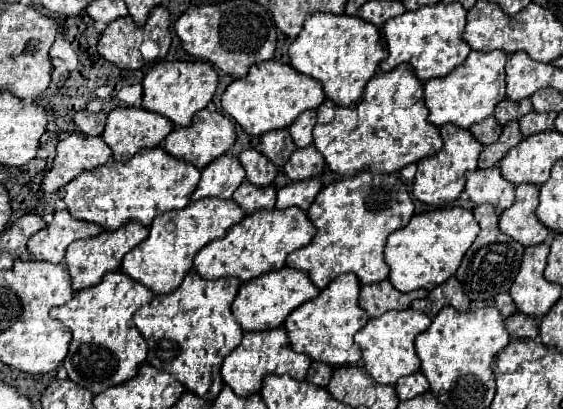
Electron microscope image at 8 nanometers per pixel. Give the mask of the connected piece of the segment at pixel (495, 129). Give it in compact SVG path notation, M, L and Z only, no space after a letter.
M489 116L487 120L481 120L479 124L473 124L469 130L481 144L493 144L501 136L501 124L495 122L493 116Z

